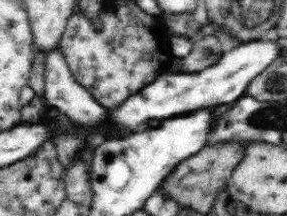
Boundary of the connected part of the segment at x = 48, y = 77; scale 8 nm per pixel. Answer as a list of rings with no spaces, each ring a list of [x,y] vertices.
[[[60,49],[50,50],[49,53],[45,53],[46,66],[45,66],[45,93],[44,99],[56,109],[67,114],[70,120],[88,130],[90,136],[93,136],[97,142],[119,139],[131,134],[126,132],[122,128],[118,128],[114,122],[112,122],[112,109],[100,105],[95,100],[95,97],[83,86],[81,86],[73,77],[63,53]]]

